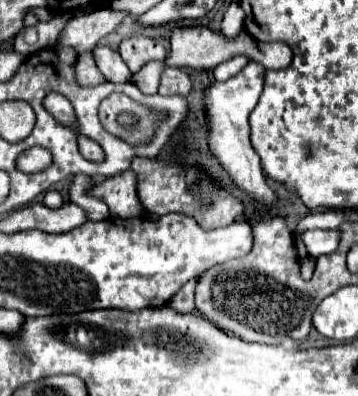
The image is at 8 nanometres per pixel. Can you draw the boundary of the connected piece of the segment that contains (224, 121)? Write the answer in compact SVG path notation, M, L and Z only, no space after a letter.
M249 61L249 65L243 67L235 77L223 83L215 81L205 91L205 111L207 111L207 121L209 121L209 147L215 153L215 157L229 171L237 187L245 189L259 203L269 205L275 201L275 193L265 183L259 155L253 149L251 139L249 139L249 113L255 109L259 101L263 83L265 83L265 67Z

